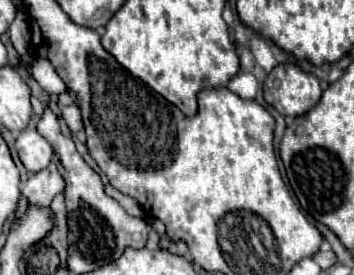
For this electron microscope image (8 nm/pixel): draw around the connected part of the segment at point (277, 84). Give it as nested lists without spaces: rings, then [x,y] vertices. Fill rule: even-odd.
[[[278,64],[264,82],[264,100],[282,116],[298,118],[320,100],[318,78],[294,64]]]

